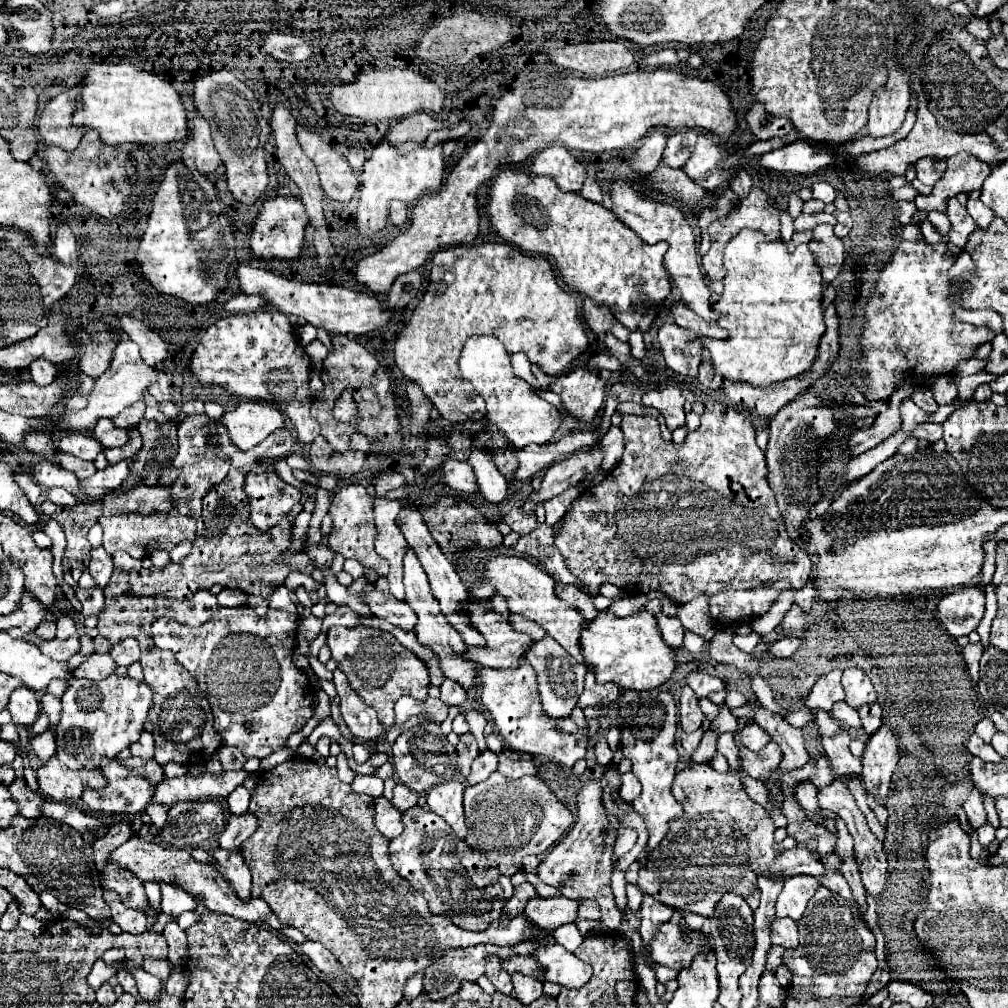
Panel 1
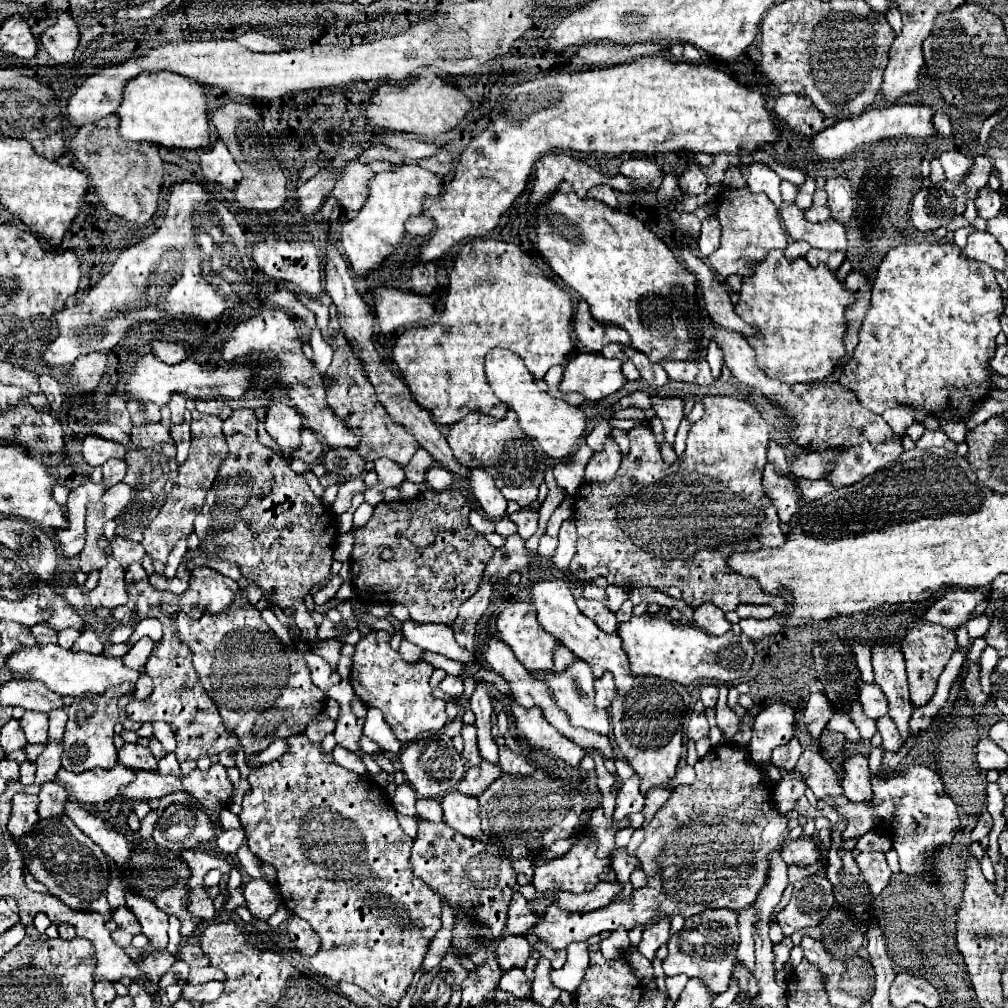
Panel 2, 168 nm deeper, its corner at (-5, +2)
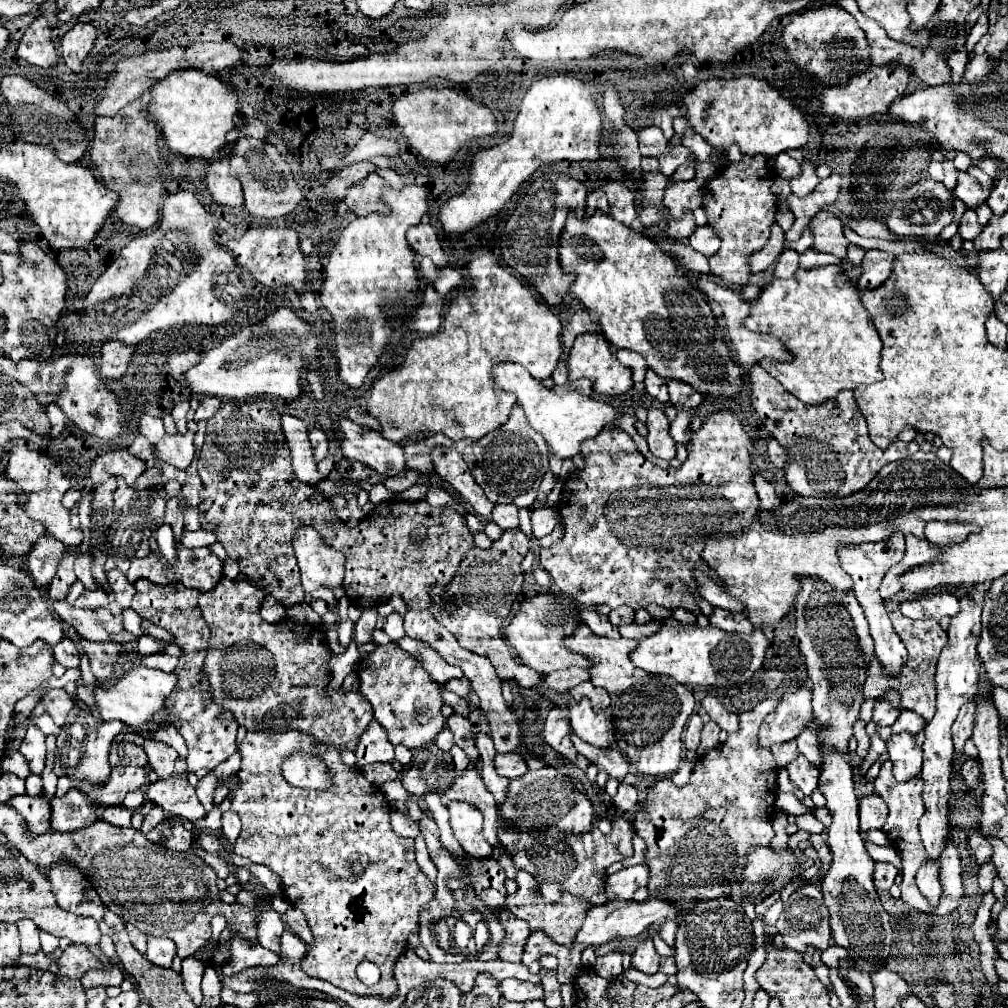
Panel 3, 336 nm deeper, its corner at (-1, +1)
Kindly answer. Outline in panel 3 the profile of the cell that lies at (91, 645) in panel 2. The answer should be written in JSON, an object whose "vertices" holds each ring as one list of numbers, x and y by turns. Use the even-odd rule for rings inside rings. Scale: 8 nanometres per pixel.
{"vertices":[[80,639,78,643,86,657,90,659,90,669,96,679,108,683,110,677,116,675,116,665,118,665,118,655,122,653,122,645,116,643,96,643,88,639]]}

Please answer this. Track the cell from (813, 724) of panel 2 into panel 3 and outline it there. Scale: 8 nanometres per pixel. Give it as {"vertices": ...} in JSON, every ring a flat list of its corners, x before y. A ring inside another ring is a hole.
{"vertices":[[804,729,798,737,796,737,796,743,798,743,798,751,812,763,820,769,820,751,818,751,818,743,816,743,816,735,810,731,810,729]]}

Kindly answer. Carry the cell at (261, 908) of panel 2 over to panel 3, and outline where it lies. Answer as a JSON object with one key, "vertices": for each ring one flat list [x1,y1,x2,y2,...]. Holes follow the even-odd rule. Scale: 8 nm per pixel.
{"vertices":[[266,895,258,897,258,943,270,951,278,953,280,935,284,931,284,923,278,911,272,909,272,903]]}

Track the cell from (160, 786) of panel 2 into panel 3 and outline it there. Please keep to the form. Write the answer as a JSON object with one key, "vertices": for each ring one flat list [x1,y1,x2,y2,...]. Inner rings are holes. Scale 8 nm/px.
{"vertices":[[170,775,168,779,158,779,154,783,148,783,144,793,166,815,180,815,190,821,198,821,206,815,202,803,194,793,194,787,186,777]]}

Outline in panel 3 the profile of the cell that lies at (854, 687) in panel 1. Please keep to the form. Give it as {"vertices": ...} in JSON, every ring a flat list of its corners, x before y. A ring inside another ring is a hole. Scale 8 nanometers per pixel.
{"vertices":[[880,699,880,701,876,701,876,705,874,705,872,721,874,721,876,725,892,725,892,723,896,721,896,717,898,717,898,715,900,715,900,713,892,707,892,703,890,703,890,701]]}

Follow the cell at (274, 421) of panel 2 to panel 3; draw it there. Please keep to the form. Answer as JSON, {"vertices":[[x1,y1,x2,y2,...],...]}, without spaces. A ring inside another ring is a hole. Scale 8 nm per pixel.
{"vertices":[[284,413,280,421,282,421,282,431,284,431,284,445,288,447,294,475,308,485,328,479,316,471,316,463,312,461,312,445,308,441,306,423,288,413]]}

